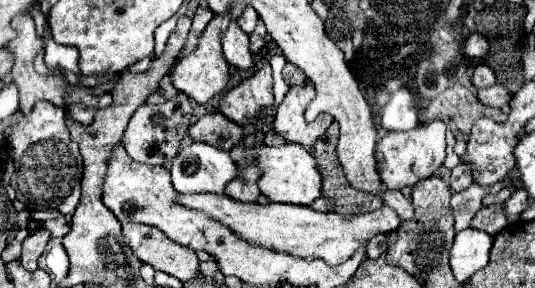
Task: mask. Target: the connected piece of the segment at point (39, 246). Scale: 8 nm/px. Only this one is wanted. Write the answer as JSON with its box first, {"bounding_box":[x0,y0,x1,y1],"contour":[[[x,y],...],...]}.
{"bounding_box":[20,227,50,271],"contour":[[[44,227],[24,239],[22,257],[20,257],[20,263],[24,265],[24,269],[28,269],[28,271],[38,269],[38,259],[46,251],[48,243],[50,243],[50,231],[44,229]]]}

